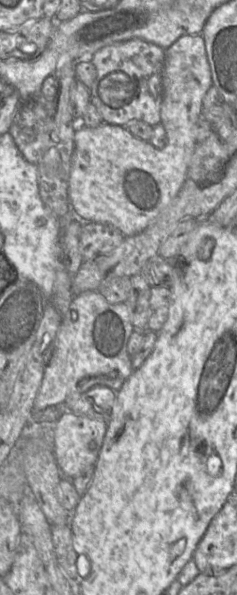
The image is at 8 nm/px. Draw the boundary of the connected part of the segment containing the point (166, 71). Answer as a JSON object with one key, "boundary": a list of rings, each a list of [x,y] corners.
{"boundary":[[[201,34],[183,35],[165,49],[162,85],[160,124],[167,136],[167,144],[162,149],[133,136],[126,127],[120,125],[103,122],[95,128],[77,126],[68,184],[68,200],[76,218],[108,224],[125,237],[133,236],[143,231],[179,193],[197,144],[196,125],[202,113],[202,100],[213,85],[205,42]]]}

